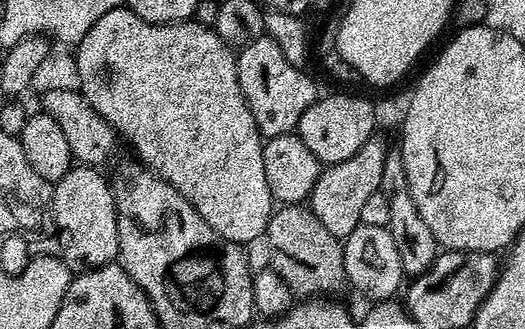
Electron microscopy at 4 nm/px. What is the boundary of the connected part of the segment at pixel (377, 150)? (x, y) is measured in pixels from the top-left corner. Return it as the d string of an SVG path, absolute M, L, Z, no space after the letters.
M373 134L366 142L366 146L358 150L358 154L346 158L346 162L327 165L321 171L310 197L310 207L318 222L322 222L322 226L326 226L330 234L337 238L346 237L361 223L363 204L368 201L370 194L380 191L382 170L386 170L389 151L390 145L380 137L380 134Z

